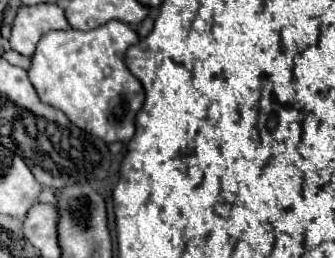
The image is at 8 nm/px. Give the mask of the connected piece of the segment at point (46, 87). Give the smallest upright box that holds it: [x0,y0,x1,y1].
[29,21,145,143]

